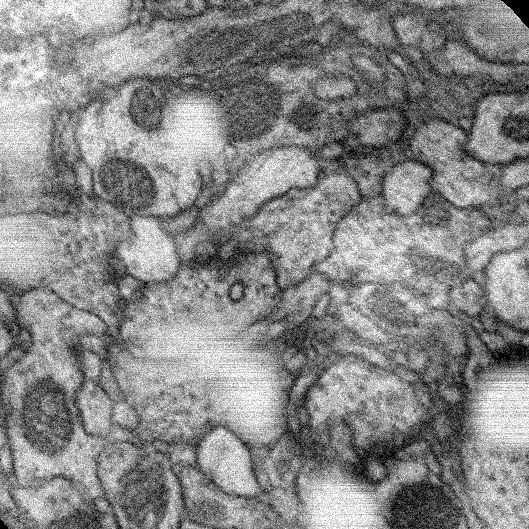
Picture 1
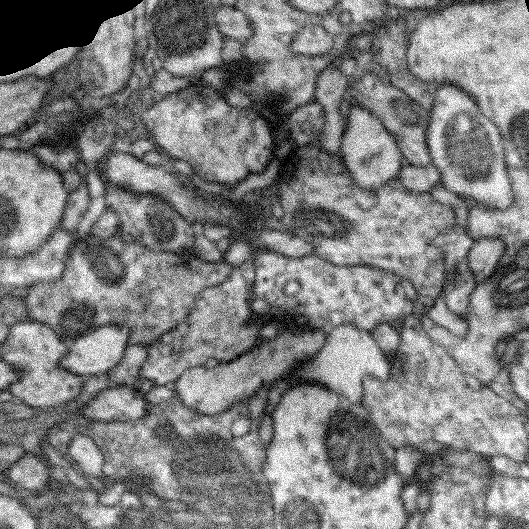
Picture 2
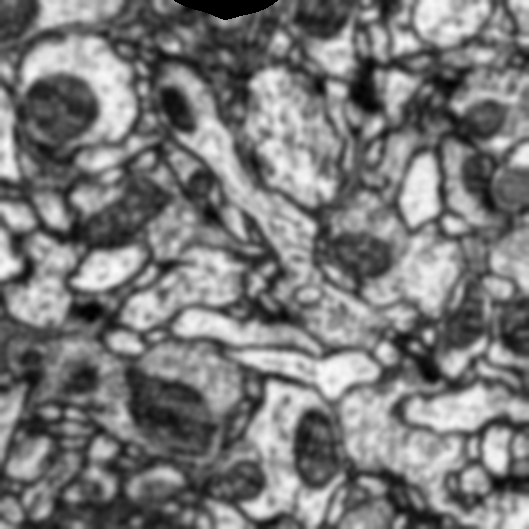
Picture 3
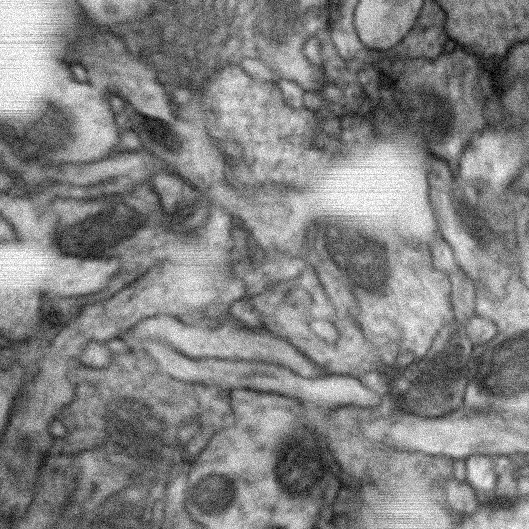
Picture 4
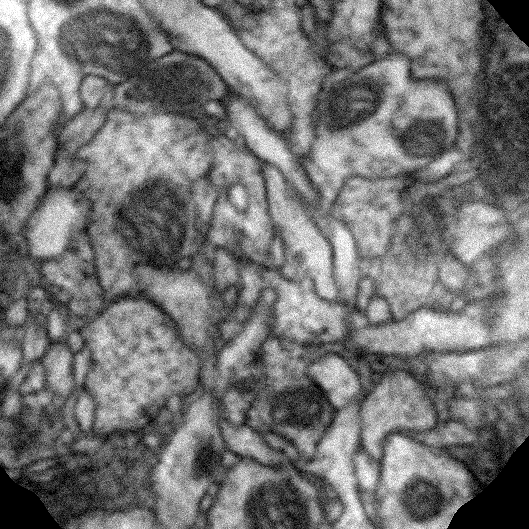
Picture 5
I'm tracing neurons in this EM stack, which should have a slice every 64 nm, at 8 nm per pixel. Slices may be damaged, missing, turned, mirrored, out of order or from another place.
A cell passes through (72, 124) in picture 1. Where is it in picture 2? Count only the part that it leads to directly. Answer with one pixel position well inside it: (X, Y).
(412, 492)

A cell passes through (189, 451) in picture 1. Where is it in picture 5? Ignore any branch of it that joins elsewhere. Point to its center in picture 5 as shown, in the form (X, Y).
(67, 170)

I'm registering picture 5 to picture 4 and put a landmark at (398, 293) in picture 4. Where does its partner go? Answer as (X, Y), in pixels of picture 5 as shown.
(140, 175)

